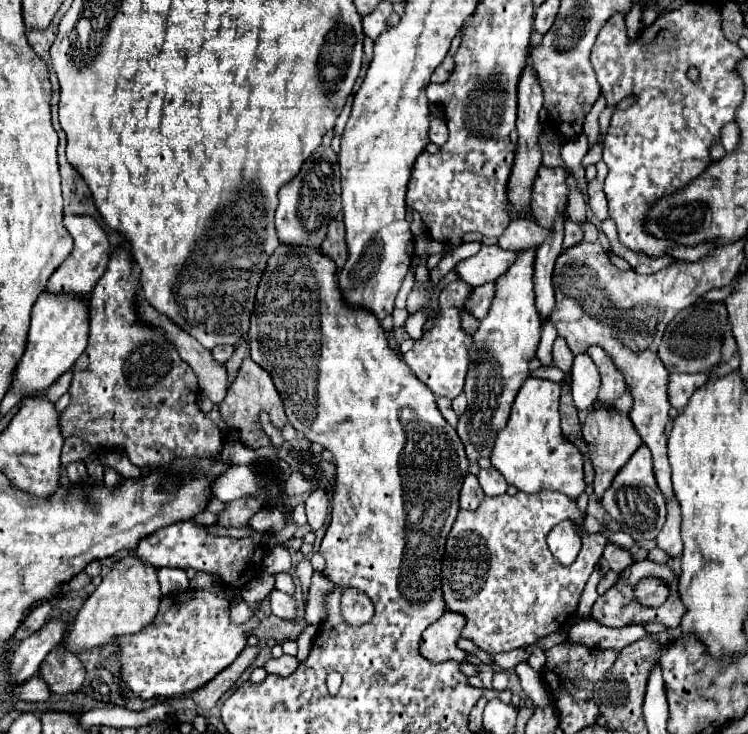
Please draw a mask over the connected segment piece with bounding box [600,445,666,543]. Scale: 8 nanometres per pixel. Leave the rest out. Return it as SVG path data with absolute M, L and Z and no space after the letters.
M642 445L630 459L628 463L616 473L616 477L612 479L612 485L604 491L602 495L602 507L608 511L608 515L620 523L622 531L628 533L634 541L648 541L648 539L656 539L664 519L666 519L666 511L664 511L664 495L660 493L656 479L654 479L654 471L652 471L652 455L648 451L646 445Z

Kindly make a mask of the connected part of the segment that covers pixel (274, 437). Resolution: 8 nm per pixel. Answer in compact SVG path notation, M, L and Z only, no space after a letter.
M262 412L260 415L260 422L262 424L262 428L265 431L265 433L267 435L269 435L273 446L275 447L280 447L280 445L282 445L282 443L284 442L283 438L282 438L282 434L281 434L281 430L275 428L269 417L268 414L266 412Z

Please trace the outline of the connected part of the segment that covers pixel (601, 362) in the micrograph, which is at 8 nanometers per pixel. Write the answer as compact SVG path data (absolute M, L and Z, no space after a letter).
M598 345L588 347L586 353L598 365L600 375L602 375L602 387L600 387L598 399L600 401L616 401L626 391L626 383L624 383L622 373L616 369L612 357L602 347L598 347Z

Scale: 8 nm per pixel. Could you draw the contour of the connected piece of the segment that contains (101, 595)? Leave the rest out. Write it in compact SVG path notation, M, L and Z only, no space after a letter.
M136 553L122 557L114 563L114 569L108 575L104 575L102 583L76 613L76 621L68 635L66 649L76 655L84 649L100 647L104 641L114 641L118 635L136 633L144 629L150 623L150 619L154 619L160 599L162 593L158 583L158 569L154 565L142 563L142 559Z

